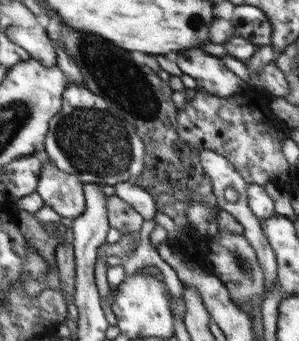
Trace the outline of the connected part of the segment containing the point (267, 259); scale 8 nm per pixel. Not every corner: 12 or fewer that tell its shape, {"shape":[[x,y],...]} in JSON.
{"shape":[[215,151],[197,156],[220,211],[242,226],[263,267],[266,295],[277,260],[261,219],[248,206],[248,183]]}

